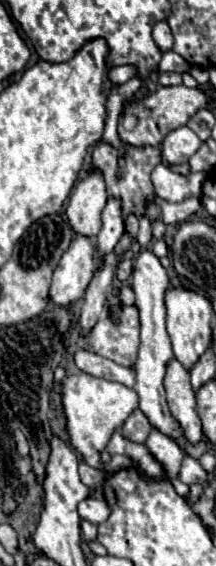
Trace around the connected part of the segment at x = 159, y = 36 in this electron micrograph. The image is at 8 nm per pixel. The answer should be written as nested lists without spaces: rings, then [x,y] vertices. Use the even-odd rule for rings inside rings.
[[[159,20],[153,28],[153,40],[159,46],[161,52],[167,52],[173,48],[173,36],[171,36],[171,28],[165,20]]]

